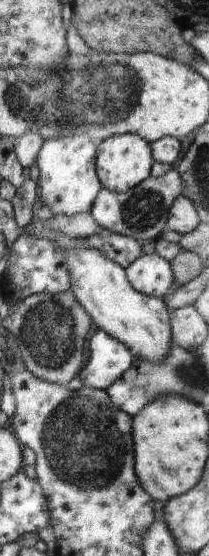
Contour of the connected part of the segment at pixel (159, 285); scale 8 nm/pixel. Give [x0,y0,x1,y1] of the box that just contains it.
[126,254,174,299]

